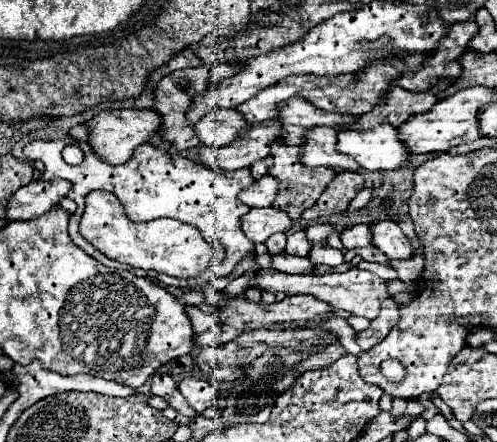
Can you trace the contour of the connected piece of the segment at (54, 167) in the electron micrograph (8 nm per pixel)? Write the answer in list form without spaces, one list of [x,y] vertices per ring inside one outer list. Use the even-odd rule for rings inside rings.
[[[71,136],[63,138],[63,140],[53,140],[53,142],[31,142],[25,146],[23,150],[25,158],[29,162],[33,160],[41,160],[45,164],[43,170],[43,180],[55,180],[55,178],[65,178],[73,182],[73,190],[69,192],[69,198],[77,202],[77,212],[71,216],[69,220],[69,236],[71,240],[83,248],[89,256],[93,256],[95,260],[103,262],[105,266],[111,268],[123,268],[121,262],[115,262],[107,256],[103,256],[99,250],[91,248],[91,242],[87,242],[81,234],[79,234],[79,220],[83,214],[83,198],[85,194],[89,194],[91,190],[111,190],[125,206],[125,214],[129,220],[135,222],[145,222],[145,220],[155,220],[155,218],[175,218],[181,220],[185,224],[197,226],[201,230],[201,234],[209,240],[209,242],[223,242],[227,256],[221,264],[221,276],[211,276],[209,284],[219,290],[224,290],[230,279],[227,276],[245,256],[253,254],[253,242],[249,238],[245,238],[243,230],[241,230],[241,216],[247,214],[251,208],[245,206],[243,202],[239,202],[237,194],[245,188],[249,188],[255,180],[249,174],[249,168],[243,170],[211,170],[211,166],[203,166],[193,162],[191,158],[185,158],[181,154],[165,154],[159,148],[151,146],[151,144],[141,144],[139,150],[135,150],[135,154],[131,156],[131,160],[127,164],[121,166],[111,166],[107,162],[103,162],[103,158],[99,158],[99,154],[95,154],[95,150],[91,150],[89,142],[75,142]],[[67,144],[77,144],[85,158],[79,166],[71,166],[61,158],[61,152]]]

